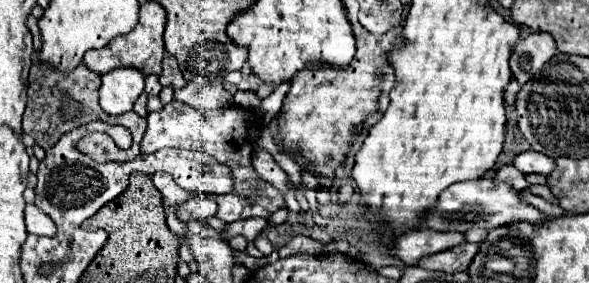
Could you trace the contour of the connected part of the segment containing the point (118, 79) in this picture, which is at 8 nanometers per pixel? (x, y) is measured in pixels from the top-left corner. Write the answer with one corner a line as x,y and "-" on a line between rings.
118,68
102,74
100,106
108,114
130,112
144,90
144,74
134,68

